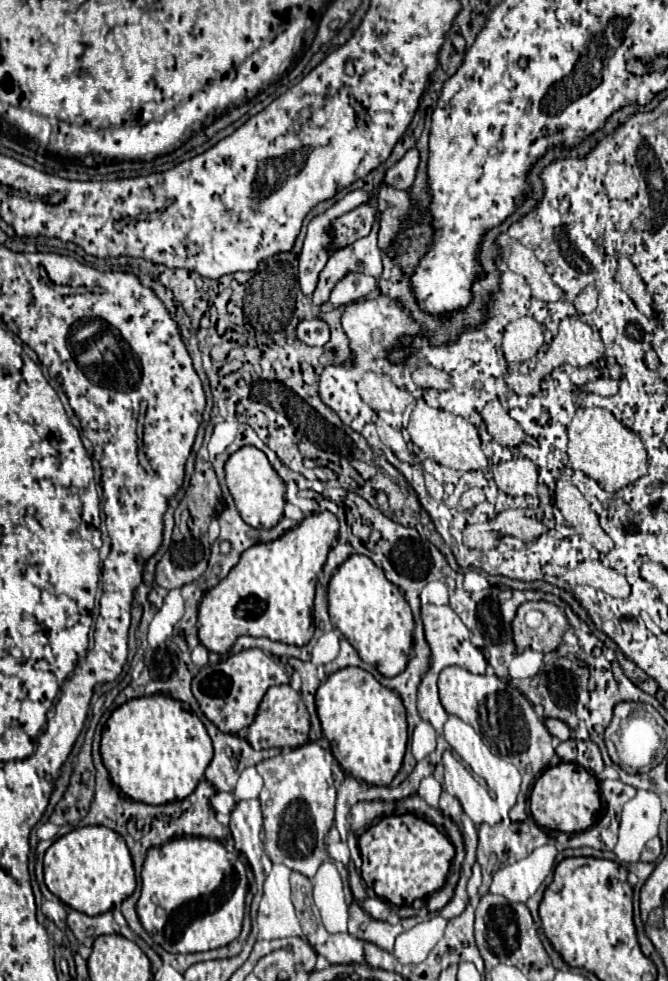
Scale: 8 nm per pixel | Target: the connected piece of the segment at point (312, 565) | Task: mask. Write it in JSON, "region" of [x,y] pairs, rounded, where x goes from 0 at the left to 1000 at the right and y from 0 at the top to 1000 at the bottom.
{"region":[[[479,522],[455,528],[443,540],[410,552],[371,559],[341,587],[305,606],[296,622],[299,654],[320,667],[341,667],[359,648],[395,648],[410,654],[458,659],[470,648],[467,614],[473,587],[503,546],[503,526]]]}

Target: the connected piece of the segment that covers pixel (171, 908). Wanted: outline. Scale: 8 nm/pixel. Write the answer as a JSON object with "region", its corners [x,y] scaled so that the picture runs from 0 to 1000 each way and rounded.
{"region":[[[263,854],[240,864],[225,864],[213,885],[213,911],[207,917],[207,934],[225,956],[249,970],[308,970],[344,962],[359,954],[371,909],[368,883],[356,869],[341,869],[332,858],[314,854]]]}

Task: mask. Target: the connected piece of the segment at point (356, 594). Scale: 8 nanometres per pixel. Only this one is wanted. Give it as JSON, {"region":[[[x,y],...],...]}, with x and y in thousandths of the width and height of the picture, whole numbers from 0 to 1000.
{"region":[[[527,565],[497,587],[491,597],[491,624],[500,638],[539,665],[539,671],[572,689],[593,689],[611,677],[617,663],[620,628],[599,603],[575,583],[542,565]]]}

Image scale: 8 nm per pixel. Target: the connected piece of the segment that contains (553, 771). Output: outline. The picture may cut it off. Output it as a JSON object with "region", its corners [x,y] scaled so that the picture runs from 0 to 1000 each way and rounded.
{"region":[[[838,777],[835,781],[823,781],[814,789],[802,795],[796,809],[793,809],[793,828],[802,840],[823,848],[871,848],[889,840],[892,828],[901,824],[898,815],[898,801],[895,795],[877,787],[865,779]]]}

